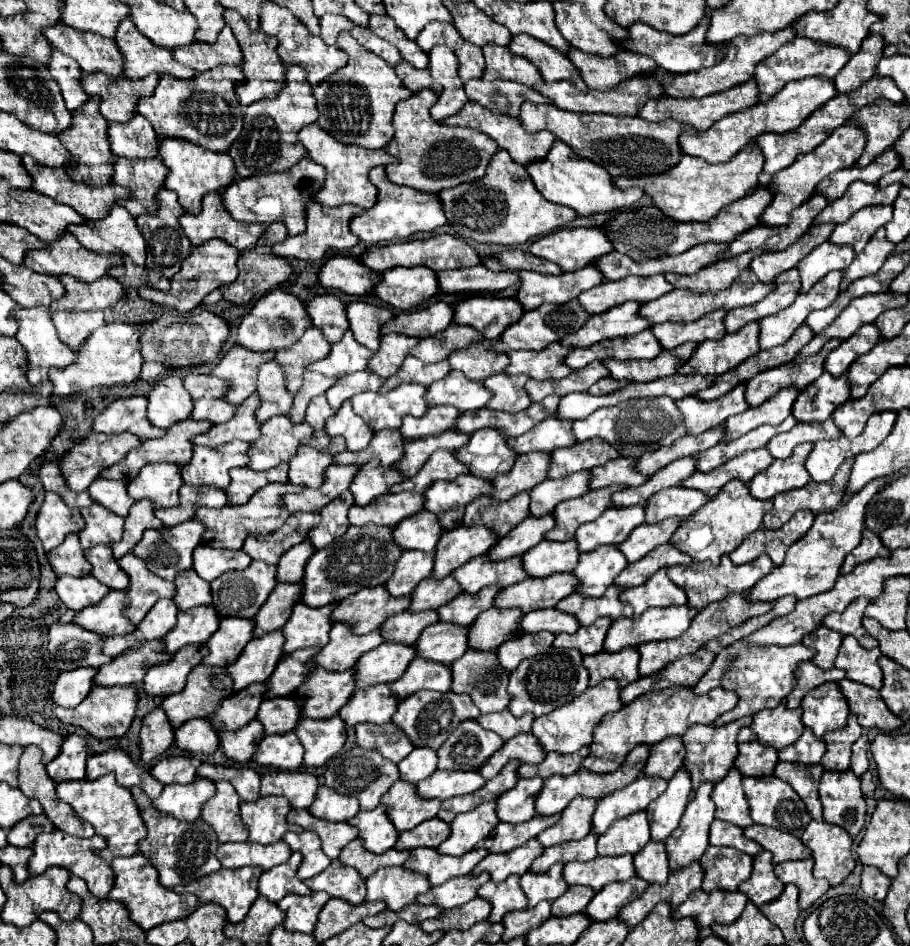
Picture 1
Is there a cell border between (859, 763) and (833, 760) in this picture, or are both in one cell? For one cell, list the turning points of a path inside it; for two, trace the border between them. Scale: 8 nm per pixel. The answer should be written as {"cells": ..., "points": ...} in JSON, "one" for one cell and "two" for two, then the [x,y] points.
{"cells":"two","points":[[850,769],[850,759],[853,744],[862,735],[865,734]]}

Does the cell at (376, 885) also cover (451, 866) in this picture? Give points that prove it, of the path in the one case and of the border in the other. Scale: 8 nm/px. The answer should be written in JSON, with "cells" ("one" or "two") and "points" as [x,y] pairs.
{"cells":"two","points":[[402,867],[405,870],[414,872],[414,875],[424,876],[424,879],[427,879],[428,883],[432,887]]}

